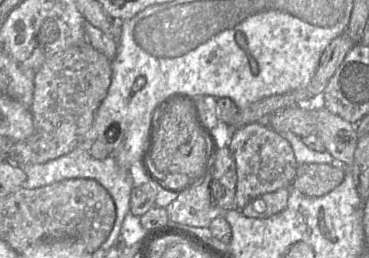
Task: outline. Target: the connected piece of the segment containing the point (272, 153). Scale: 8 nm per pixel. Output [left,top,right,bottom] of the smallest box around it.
[226,122,298,210]

